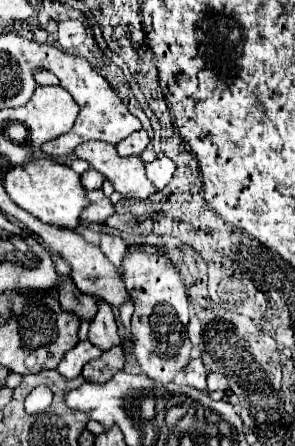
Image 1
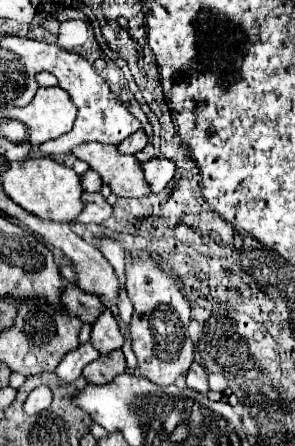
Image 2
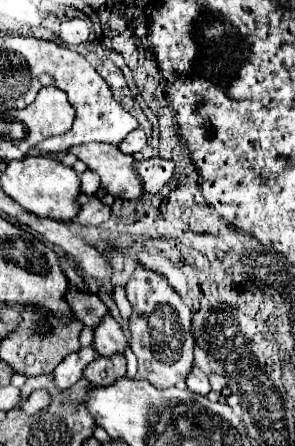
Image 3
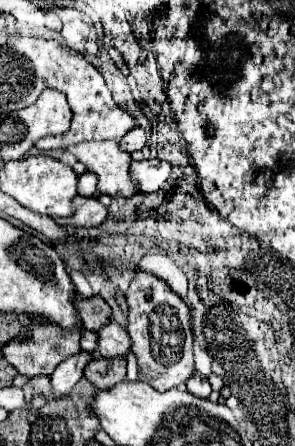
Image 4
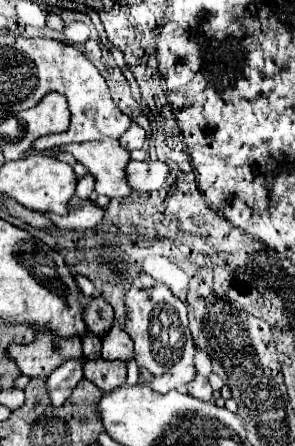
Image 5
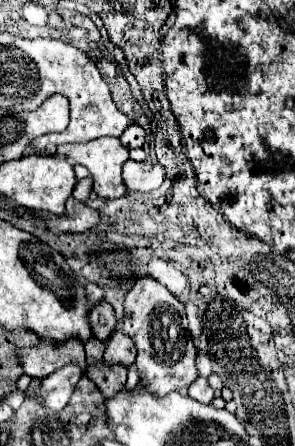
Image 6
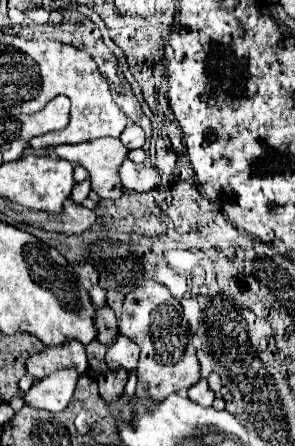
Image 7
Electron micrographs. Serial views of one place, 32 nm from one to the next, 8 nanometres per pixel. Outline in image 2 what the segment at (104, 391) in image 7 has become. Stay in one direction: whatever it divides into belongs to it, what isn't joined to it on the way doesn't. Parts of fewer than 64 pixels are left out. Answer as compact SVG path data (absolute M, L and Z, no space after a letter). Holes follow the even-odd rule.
M122 350L102 354L98 360L84 366L84 378L92 384L108 384L114 380L114 376L122 374L126 370L126 360Z

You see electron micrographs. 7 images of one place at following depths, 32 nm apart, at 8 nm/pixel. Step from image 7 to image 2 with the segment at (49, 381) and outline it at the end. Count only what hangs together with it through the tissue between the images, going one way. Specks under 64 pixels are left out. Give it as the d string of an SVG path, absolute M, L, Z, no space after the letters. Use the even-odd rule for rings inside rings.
M80 344L76 350L68 352L62 362L58 364L58 368L54 370L58 374L60 380L64 382L74 382L78 376L82 376L82 368L96 360L100 356L100 352L96 352L96 348L92 348L92 344Z

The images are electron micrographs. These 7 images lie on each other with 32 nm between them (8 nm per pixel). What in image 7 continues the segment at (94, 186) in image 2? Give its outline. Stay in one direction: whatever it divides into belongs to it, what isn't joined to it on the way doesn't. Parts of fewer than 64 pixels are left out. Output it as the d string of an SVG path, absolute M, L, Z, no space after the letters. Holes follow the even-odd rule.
M88 178L86 180L82 180L82 182L78 182L74 188L72 188L72 200L76 202L76 204L82 204L82 200L84 198L88 198L88 194L90 194L90 184L88 184Z

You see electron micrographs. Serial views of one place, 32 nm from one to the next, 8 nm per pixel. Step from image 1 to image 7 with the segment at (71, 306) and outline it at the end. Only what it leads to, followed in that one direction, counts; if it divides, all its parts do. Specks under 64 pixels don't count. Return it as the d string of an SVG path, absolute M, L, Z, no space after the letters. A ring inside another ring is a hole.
M106 304L102 308L96 310L96 332L98 332L98 340L102 344L112 344L112 340L116 338L118 334L118 322L116 322L116 316L114 316L114 310Z

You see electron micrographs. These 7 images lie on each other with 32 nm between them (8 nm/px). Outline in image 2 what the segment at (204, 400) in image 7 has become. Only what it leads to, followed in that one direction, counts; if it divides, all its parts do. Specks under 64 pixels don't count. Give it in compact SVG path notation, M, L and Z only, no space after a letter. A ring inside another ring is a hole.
M196 360L192 362L190 370L186 372L186 384L188 384L188 388L198 390L198 392L202 392L202 394L206 394L206 392L208 392L206 370L204 370L204 366L202 366L200 362L196 362Z

